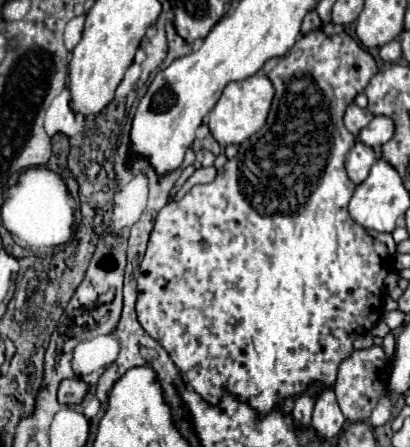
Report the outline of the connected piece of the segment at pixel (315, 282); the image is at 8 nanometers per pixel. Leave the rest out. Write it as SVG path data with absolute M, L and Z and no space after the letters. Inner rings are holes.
M313 30L311 34L303 34L285 56L267 60L261 70L275 86L275 100L265 126L241 144L237 156L231 158L219 170L213 182L193 186L181 200L169 202L159 212L155 226L151 230L145 258L141 262L141 276L137 280L137 290L139 290L137 316L143 330L169 352L171 360L181 370L183 378L187 376L189 386L197 394L201 394L207 402L217 404L223 392L229 390L239 400L255 408L261 416L265 416L273 406L281 404L287 396L295 396L295 394L301 396L301 392L305 392L305 388L309 388L309 384L313 384L315 380L319 380L325 388L333 384L337 376L337 364L353 352L353 340L359 334L371 330L371 318L369 318L371 304L373 304L373 326L381 318L383 296L385 296L383 280L389 274L391 262L389 262L387 246L377 238L373 238L363 226L353 222L347 212L347 204L357 188L345 172L345 160L349 148L353 148L355 144L355 136L345 128L343 114L345 108L353 104L355 96L365 90L365 84L369 84L369 80L379 72L375 58L345 32L337 36L325 36L323 30Z

